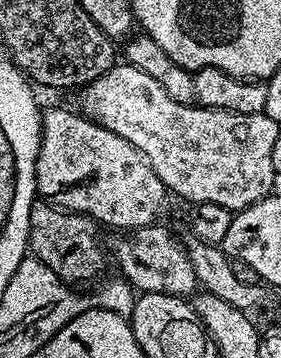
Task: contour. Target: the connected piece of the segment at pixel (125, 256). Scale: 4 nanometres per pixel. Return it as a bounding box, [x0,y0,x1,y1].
[111,225,198,297]

